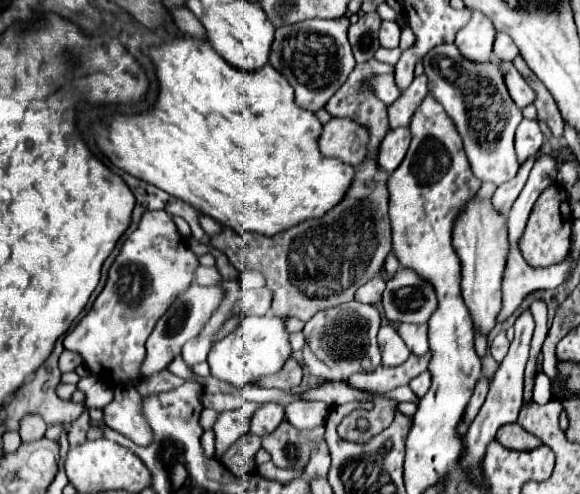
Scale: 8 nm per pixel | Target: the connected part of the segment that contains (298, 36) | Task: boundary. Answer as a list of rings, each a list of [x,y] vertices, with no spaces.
[[[309,19],[297,25],[279,27],[271,47],[269,63],[289,81],[295,89],[295,101],[299,107],[319,111],[335,95],[335,91],[347,81],[355,67],[355,57],[347,41],[349,19]]]

